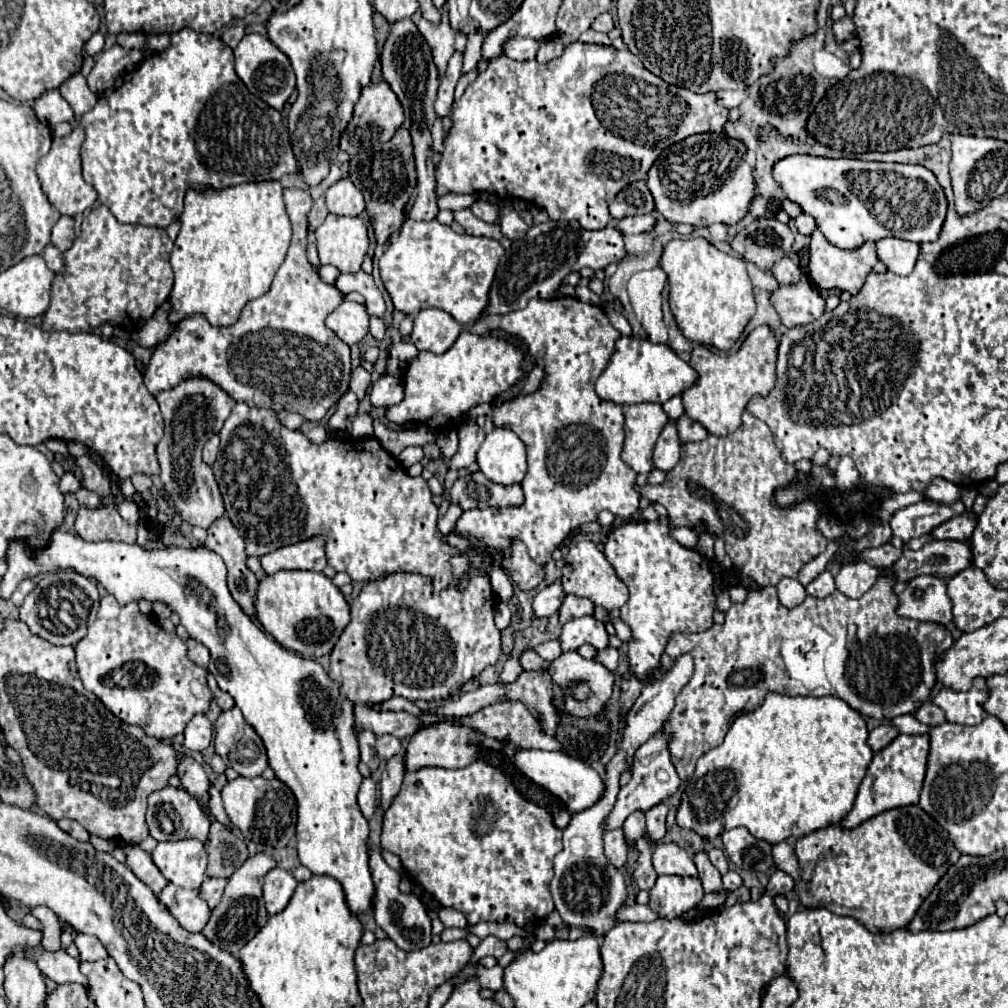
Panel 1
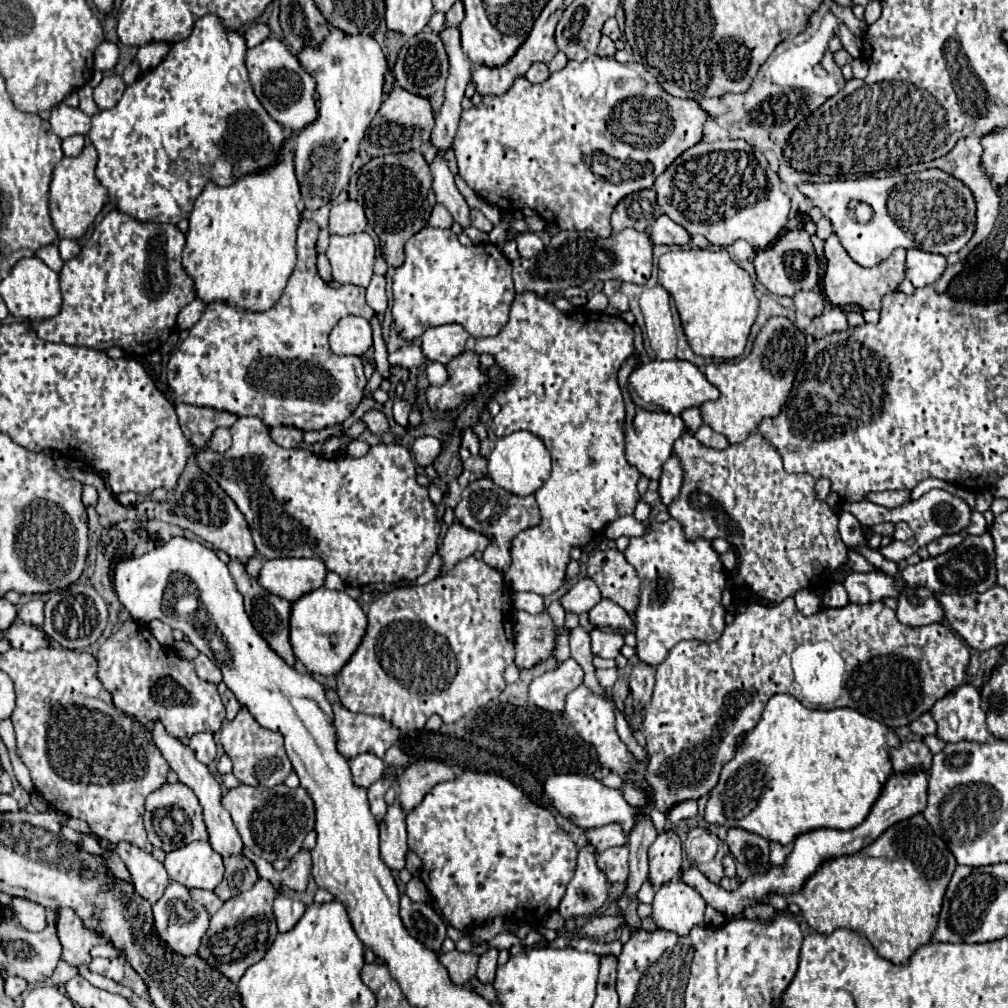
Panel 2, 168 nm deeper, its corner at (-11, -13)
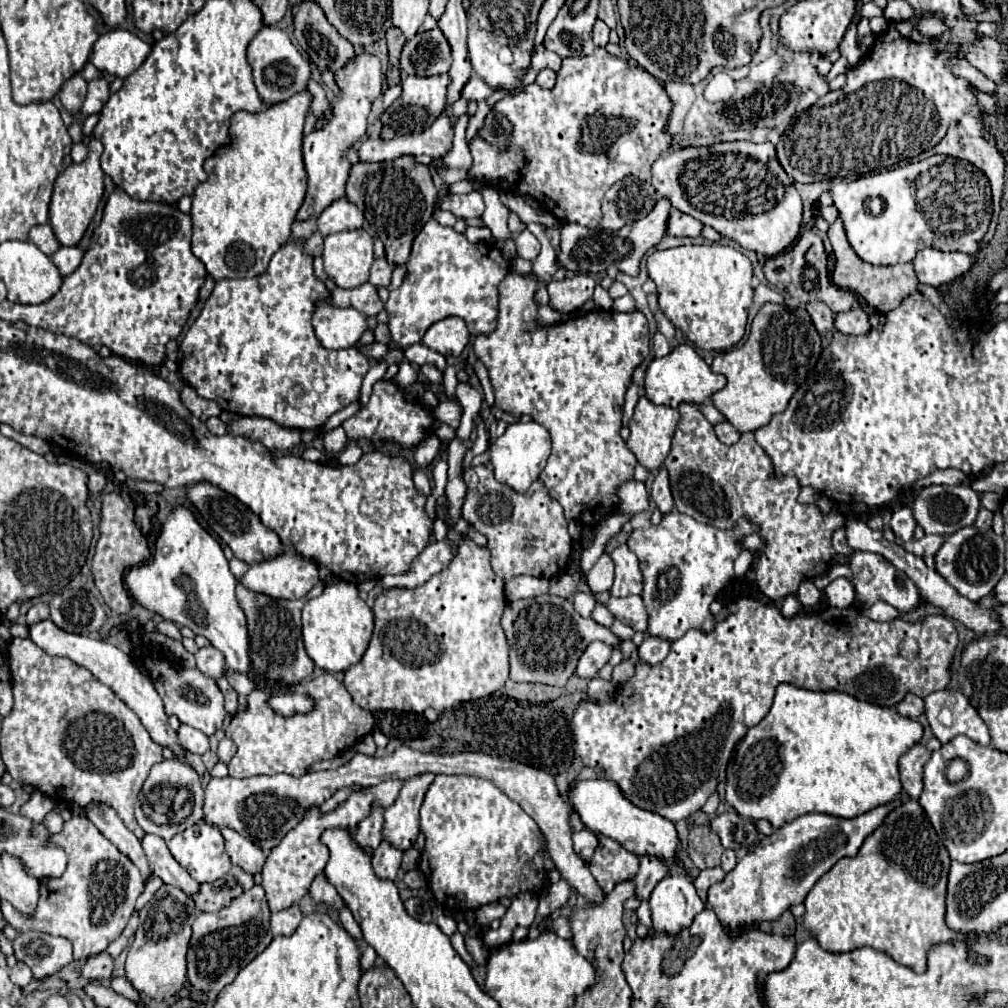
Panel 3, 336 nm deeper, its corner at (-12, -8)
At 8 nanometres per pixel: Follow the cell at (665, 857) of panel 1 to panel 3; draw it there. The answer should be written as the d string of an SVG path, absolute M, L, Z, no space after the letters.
M894 799L854 819L808 813L786 823L760 841L752 853L742 857L724 881L714 883L708 889L708 905L718 915L720 923L730 929L742 929L760 921L778 919L790 905L802 903L814 883L830 871L836 861L842 857L854 857L864 839L880 827L882 819L898 807L898 803L902 803L902 799Z

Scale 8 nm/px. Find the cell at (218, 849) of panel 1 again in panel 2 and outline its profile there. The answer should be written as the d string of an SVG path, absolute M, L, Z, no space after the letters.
M229 856L225 858L225 878L215 888L215 894L225 902L249 888L259 880L257 868L245 856Z

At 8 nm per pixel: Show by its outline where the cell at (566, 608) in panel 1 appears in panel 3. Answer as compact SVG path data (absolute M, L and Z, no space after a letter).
M630 595L630 597L622 597L622 599L610 597L606 607L614 615L614 619L618 619L620 623L632 627L634 631L646 631L648 613L644 609L640 595Z

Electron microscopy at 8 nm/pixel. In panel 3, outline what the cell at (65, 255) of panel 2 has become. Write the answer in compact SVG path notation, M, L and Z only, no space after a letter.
M74 245L74 247L60 247L52 255L52 261L56 263L56 267L60 269L62 275L70 275L80 265L82 255L84 255L84 251L78 245Z

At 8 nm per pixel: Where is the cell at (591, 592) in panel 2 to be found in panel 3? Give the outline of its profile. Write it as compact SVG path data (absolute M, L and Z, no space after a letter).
M602 553L602 557L596 561L596 565L588 571L586 575L586 581L588 581L588 587L594 595L598 593L604 593L604 591L610 591L612 587L612 579L614 579L614 565L612 565L612 559L608 553Z

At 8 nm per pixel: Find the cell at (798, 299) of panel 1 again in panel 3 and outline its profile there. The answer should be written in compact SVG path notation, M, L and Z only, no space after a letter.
M852 307L850 311L836 313L834 315L834 329L846 333L846 335L862 335L870 331L868 315L862 311L862 307Z

